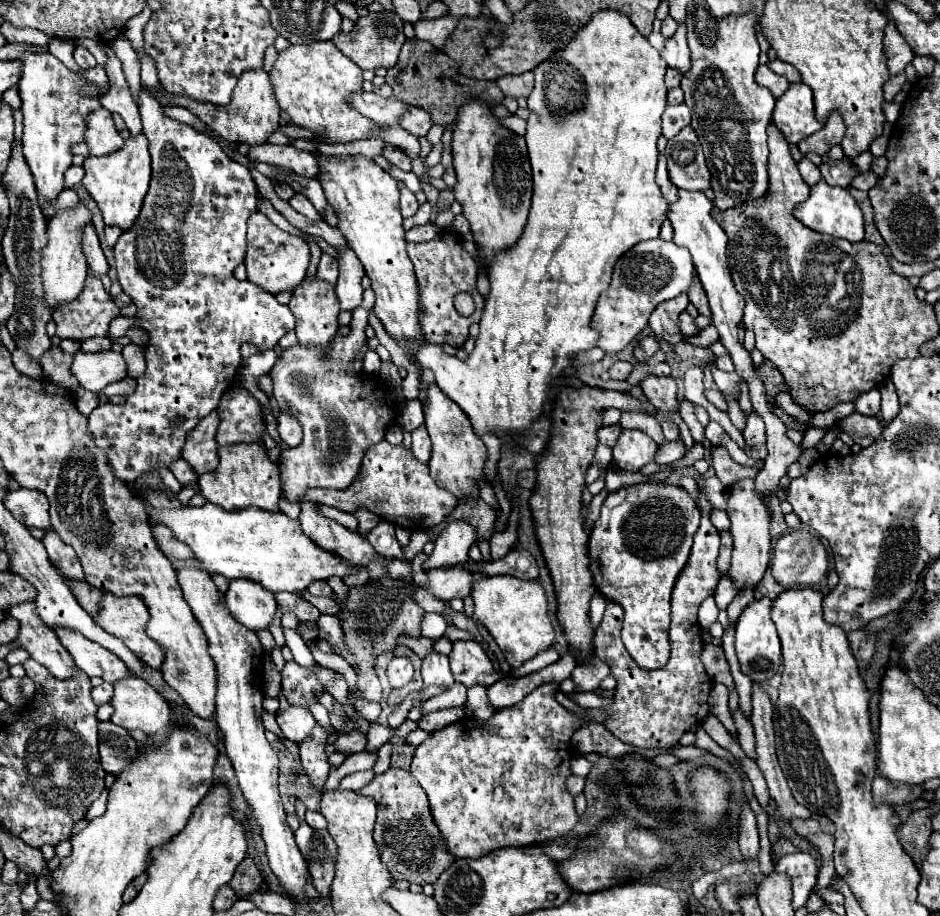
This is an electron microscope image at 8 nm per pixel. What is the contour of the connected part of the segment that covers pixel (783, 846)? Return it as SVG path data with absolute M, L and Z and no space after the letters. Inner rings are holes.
M780 837L780 841L776 843L776 845L772 845L772 861L776 863L778 861L778 857L780 855L786 855L786 853L794 853L794 851L798 851L786 837Z

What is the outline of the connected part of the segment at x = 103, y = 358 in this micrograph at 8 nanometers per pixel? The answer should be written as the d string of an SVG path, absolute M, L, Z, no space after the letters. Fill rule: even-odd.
M100 351L100 353L74 353L70 367L72 375L78 379L80 387L96 393L106 385L126 377L126 363L122 353Z

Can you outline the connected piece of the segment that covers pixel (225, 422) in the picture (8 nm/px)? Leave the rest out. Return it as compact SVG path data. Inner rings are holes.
M226 389L218 405L220 429L216 433L218 445L262 443L264 419L258 399L246 389Z

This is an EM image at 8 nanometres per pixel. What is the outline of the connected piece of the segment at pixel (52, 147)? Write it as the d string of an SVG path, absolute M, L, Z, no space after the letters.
M24 51L18 61L22 63L18 81L24 115L22 153L34 175L38 197L56 197L64 189L64 171L72 165L72 147L84 141L86 117L100 109L102 103L96 95L78 93L84 87L92 87L92 83L80 73L70 71L52 53Z

